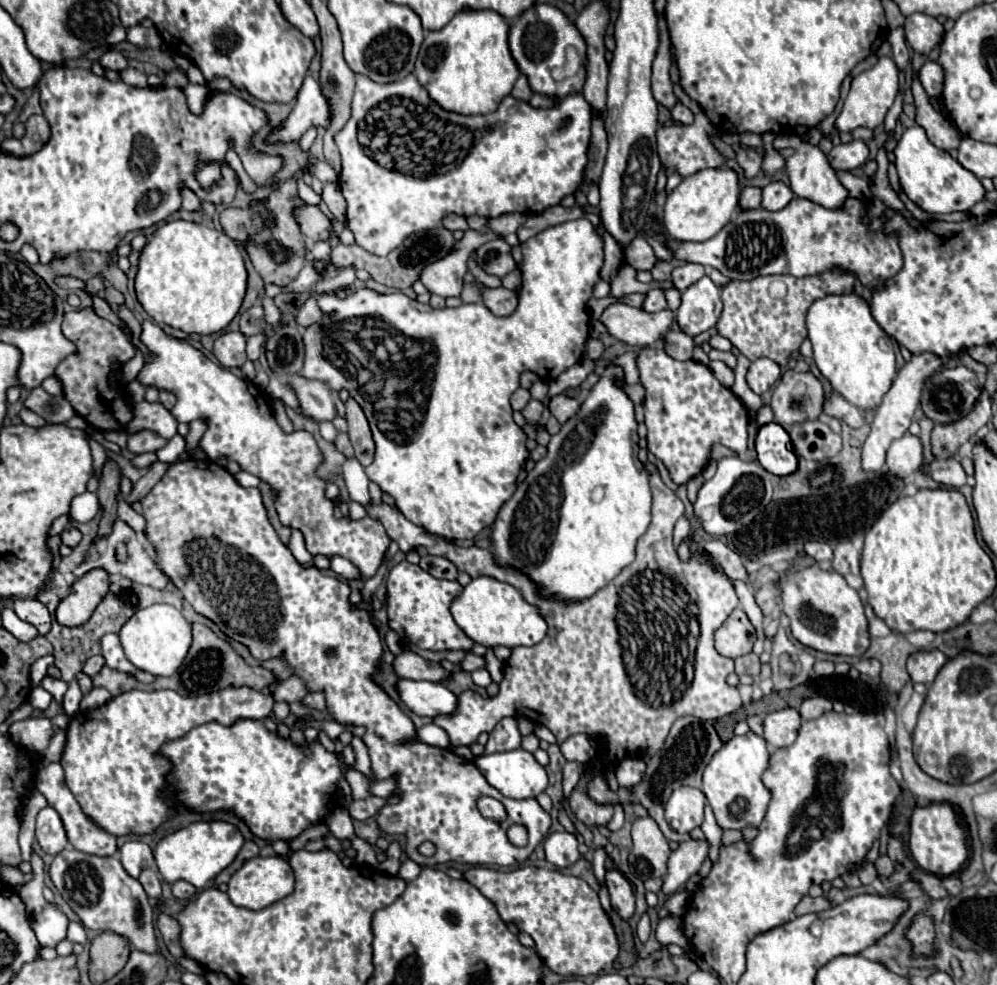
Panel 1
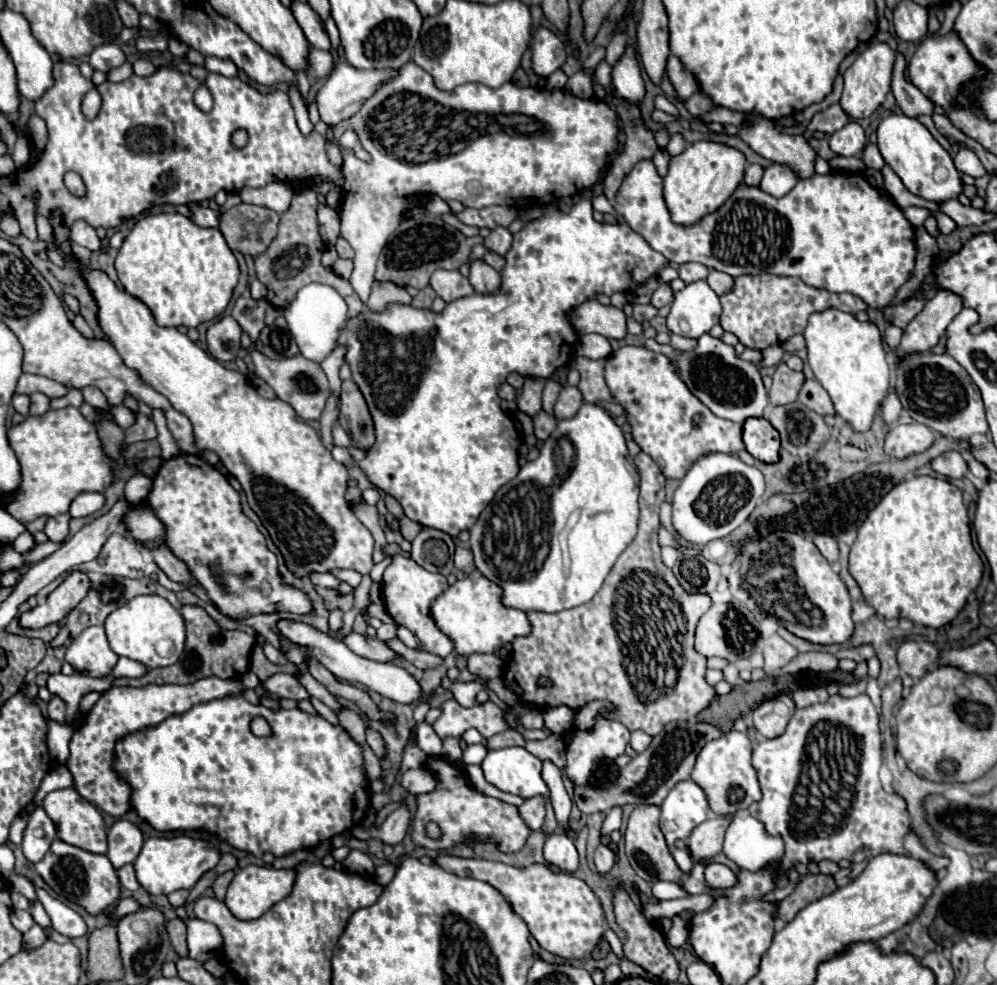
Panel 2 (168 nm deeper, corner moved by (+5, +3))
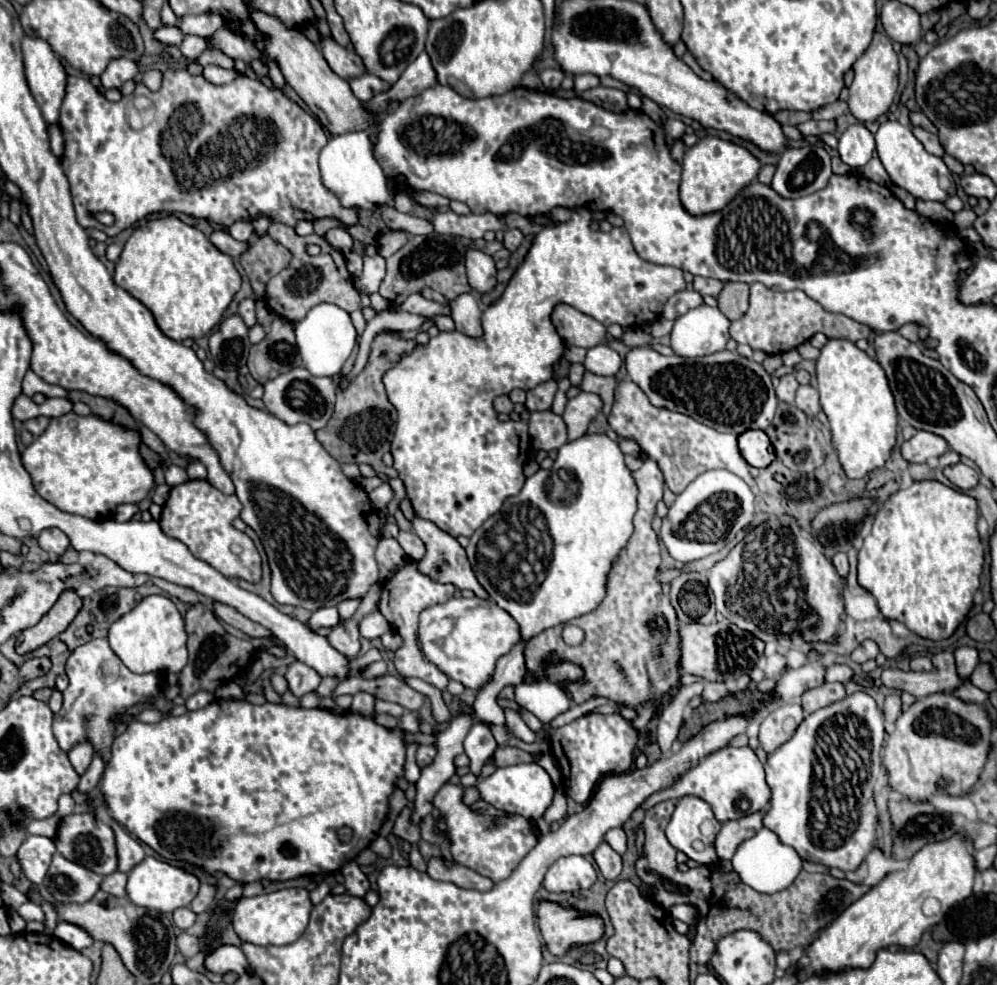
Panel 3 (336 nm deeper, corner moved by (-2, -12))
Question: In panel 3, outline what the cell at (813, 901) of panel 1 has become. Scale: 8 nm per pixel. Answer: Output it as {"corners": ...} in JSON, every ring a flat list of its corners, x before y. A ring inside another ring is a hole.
{"corners":[[663,801,647,809,643,819,645,857,637,861,637,875,645,885,657,887,655,899,665,909,679,903,687,903,699,911,697,933,689,949,689,959,697,965,705,965,711,959,711,955,715,953,717,941,721,937,741,929,759,933,761,939,767,941,775,953,779,951,789,953,797,947,811,945,827,925,831,925,851,903,861,899,871,889,861,883,831,877,827,873,801,871,787,889,777,891,773,895,763,895,753,891,749,885,745,885,735,871,723,873,715,865,699,865,695,869,681,873,675,861,677,849,665,837,665,827,673,815,673,809,675,809,673,801]]}

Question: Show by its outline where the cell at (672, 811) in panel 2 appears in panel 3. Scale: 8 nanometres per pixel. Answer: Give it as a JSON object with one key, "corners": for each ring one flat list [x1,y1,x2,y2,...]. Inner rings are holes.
{"corners":[[687,795,675,805,673,817,667,825,667,839,689,859,701,865,711,865,719,861,715,853,715,837,719,829,721,823,715,819,711,807,703,799],[705,823,713,829,705,829]]}

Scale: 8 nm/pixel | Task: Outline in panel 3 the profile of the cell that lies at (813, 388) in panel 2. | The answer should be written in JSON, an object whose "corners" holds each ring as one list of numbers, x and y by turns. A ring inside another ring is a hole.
{"corners":[[801,385,797,389,797,395,795,395,795,407,799,407,801,411,805,411,807,415,815,417,821,411,817,389,813,389,811,385]]}

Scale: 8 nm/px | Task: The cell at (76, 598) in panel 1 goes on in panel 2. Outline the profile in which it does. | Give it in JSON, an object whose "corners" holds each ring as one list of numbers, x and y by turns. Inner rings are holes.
{"corners":[[70,572,66,580,46,598,46,602,36,608,24,612,20,616,20,624,24,628,44,628,48,624,64,620,80,600,90,592,90,578,84,572]]}

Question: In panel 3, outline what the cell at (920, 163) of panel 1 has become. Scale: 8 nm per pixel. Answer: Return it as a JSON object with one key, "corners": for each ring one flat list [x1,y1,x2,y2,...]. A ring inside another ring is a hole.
{"corners":[[885,121,879,125,879,129,875,133,875,141,877,141,877,155,879,155,885,171,889,173,891,181,897,187,907,189,917,199,925,199,925,201,929,199,929,201,941,201,941,203,949,195,955,193,955,183,953,183,951,171,947,169,943,159,925,151,921,141,913,135,911,127,903,127,899,121]]}

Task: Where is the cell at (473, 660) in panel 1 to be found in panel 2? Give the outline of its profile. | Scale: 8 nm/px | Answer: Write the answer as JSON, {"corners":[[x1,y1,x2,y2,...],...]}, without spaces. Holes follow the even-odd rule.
{"corners":[[394,638,394,640,390,640,390,642,386,642,394,652,398,652,398,654,402,654,410,664,414,664,414,666,418,666,418,668,422,668,422,670,426,670,426,668,436,668,436,666,442,666,444,664,444,660,440,658,440,656,436,656,436,654,430,654,430,652,418,652,418,650,412,650,412,648,408,648,408,646,404,646,398,638]]}

